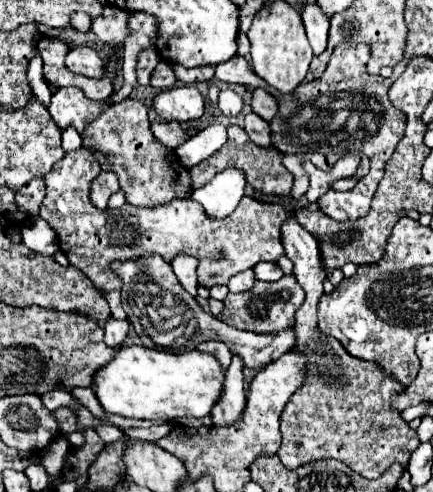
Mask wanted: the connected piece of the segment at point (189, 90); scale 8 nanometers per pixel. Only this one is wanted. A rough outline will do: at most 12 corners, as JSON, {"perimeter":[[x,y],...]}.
{"perimeter":[[194,85],[172,87],[154,99],[166,121],[196,121],[206,101]]}

